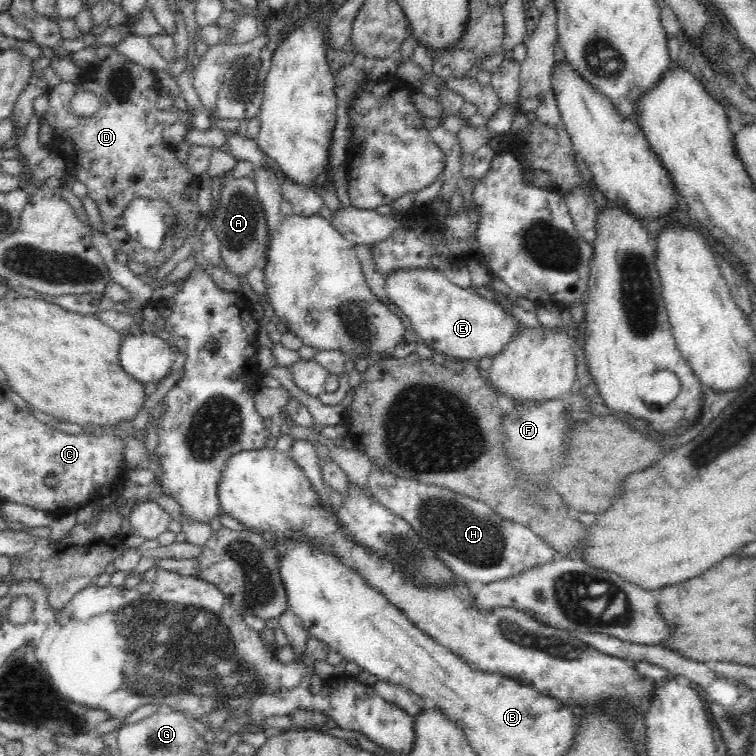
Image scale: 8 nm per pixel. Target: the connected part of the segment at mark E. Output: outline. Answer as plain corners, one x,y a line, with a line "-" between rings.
416,267
413,269
394,269
386,274
386,300
397,306
410,321
420,343
426,344
433,351
440,352
459,360
482,358
482,356
496,356
506,346
512,333
517,329
516,320
506,307
498,307
476,294
470,288
460,288
449,282
443,272
430,267

